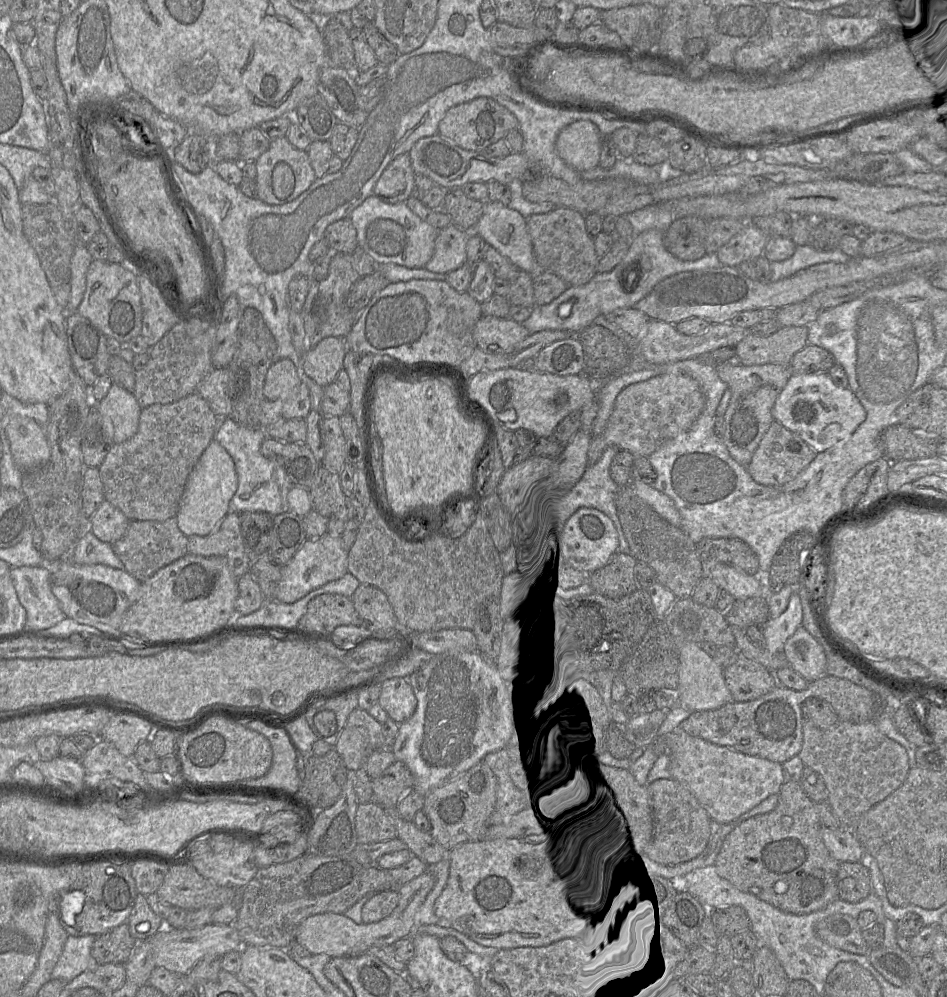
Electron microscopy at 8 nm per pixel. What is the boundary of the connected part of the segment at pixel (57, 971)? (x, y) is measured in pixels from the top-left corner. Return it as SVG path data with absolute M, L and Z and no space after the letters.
M69 934L61 956L51 973L51 979L70 981L79 974L91 970L96 965L91 956L96 936Z

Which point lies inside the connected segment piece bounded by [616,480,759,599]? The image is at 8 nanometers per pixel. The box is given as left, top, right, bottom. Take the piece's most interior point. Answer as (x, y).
(651, 524)

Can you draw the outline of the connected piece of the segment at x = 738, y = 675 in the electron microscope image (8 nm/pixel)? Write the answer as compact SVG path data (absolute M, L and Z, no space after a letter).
M742 655L732 666L727 667L724 673L734 702L755 700L778 685L773 672L761 663Z

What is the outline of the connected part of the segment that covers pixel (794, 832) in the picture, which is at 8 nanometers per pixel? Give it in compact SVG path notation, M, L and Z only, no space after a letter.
M785 780L783 785L781 786L780 793L778 795L778 805L777 807L769 813L759 814L747 818L741 822L739 822L734 829L724 838L720 851L716 857L714 868L716 873L722 879L727 880L730 884L732 884L735 888L740 891L750 893L757 898L765 901L772 906L778 908L781 911L797 914L797 915L806 915L819 910L824 909L829 904L835 902L837 899L842 899L848 903L858 903L864 900L871 892L873 892L870 874L868 869L860 862L842 862L838 863L833 857L830 855L827 847L825 846L821 831L820 831L820 818L816 812L816 805L813 800L807 795L805 790L803 789L800 781L793 780Z

